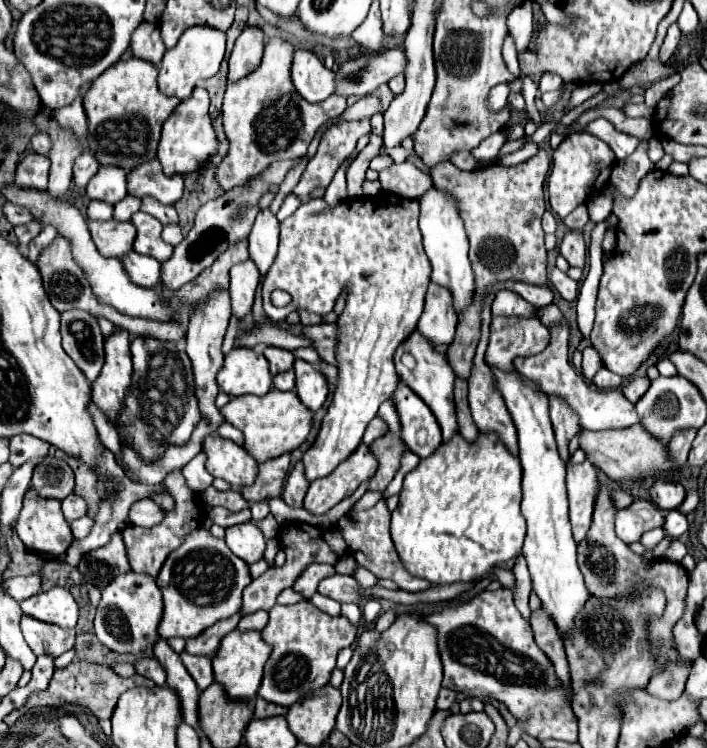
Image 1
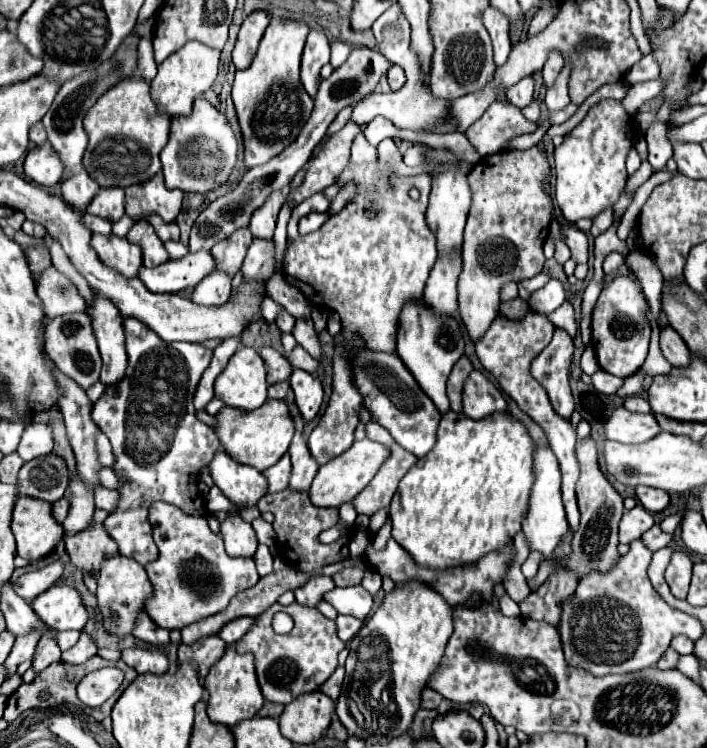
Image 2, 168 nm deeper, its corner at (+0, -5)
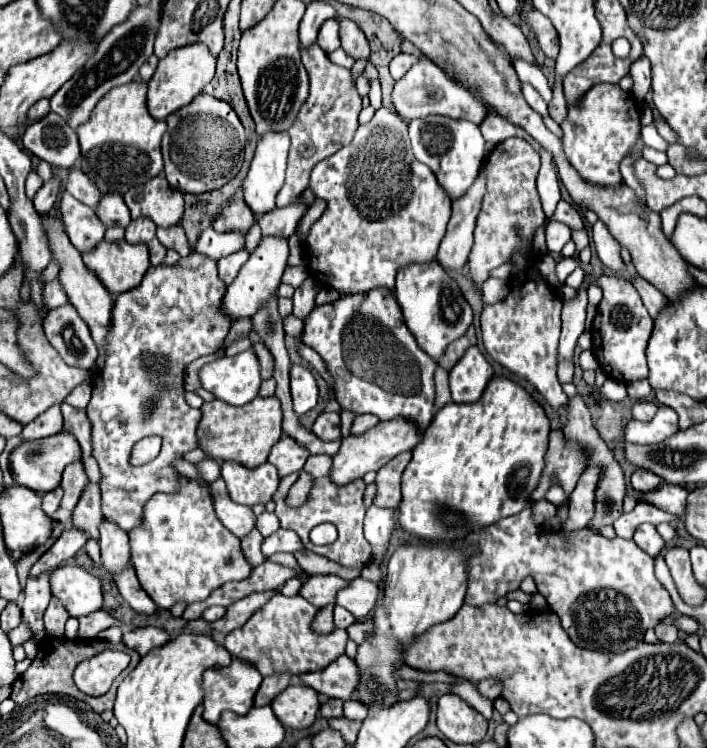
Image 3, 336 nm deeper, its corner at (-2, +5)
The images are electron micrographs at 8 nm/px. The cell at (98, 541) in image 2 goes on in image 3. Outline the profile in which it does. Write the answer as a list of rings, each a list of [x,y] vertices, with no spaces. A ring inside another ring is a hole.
[[[88,484],[86,492],[82,494],[82,500],[78,502],[78,508],[74,508],[72,524],[74,528],[82,530],[88,538],[98,540],[100,536],[100,522],[104,520],[102,508],[100,508],[100,488],[98,484]]]

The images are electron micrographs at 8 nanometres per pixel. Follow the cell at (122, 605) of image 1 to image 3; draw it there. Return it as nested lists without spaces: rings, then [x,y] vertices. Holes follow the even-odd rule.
[[[102,520],[98,542],[102,550],[102,566],[106,568],[106,572],[110,572],[110,576],[124,572],[128,564],[132,564],[128,534],[122,532],[116,524]]]

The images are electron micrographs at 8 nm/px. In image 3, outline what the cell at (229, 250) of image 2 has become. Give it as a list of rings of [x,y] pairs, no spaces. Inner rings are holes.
[[[242,198],[234,200],[230,204],[230,208],[226,208],[226,212],[212,224],[212,228],[216,232],[240,232],[246,234],[254,224],[254,214],[252,210],[246,206],[246,202]]]

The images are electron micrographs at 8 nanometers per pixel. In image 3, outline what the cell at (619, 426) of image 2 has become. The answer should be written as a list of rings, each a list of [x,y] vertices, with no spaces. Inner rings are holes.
[[[660,406],[650,422],[640,422],[636,418],[628,420],[624,436],[628,442],[634,444],[658,444],[676,430],[678,430],[678,414],[672,408]]]

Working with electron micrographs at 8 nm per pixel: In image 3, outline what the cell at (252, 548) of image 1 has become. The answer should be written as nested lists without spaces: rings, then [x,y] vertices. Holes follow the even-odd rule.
[[[222,478],[212,484],[212,492],[214,492],[214,510],[216,510],[216,516],[220,518],[220,522],[240,540],[244,536],[248,536],[256,526],[254,512],[248,506],[234,504],[230,500],[226,484]]]

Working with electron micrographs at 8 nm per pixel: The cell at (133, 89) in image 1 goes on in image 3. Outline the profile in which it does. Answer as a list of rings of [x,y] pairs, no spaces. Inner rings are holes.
[[[134,80],[130,84],[112,88],[94,106],[94,112],[92,112],[88,124],[84,124],[82,130],[78,130],[80,148],[82,148],[80,168],[82,168],[82,172],[86,172],[86,176],[90,176],[90,180],[94,180],[94,184],[98,186],[100,192],[120,192],[120,194],[124,194],[126,188],[130,188],[134,184],[144,184],[146,180],[158,176],[160,170],[162,170],[160,140],[166,132],[166,120],[154,120],[150,116],[148,106],[146,106],[146,92],[148,92],[148,84],[140,82],[140,80]]]

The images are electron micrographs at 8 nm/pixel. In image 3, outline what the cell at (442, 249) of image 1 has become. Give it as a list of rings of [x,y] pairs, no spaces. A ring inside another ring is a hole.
[[[428,116],[426,120],[410,122],[410,140],[416,160],[426,164],[436,174],[438,184],[446,190],[452,202],[456,202],[470,190],[470,186],[478,178],[486,152],[486,142],[482,140],[476,124],[468,120],[446,120],[444,116]]]

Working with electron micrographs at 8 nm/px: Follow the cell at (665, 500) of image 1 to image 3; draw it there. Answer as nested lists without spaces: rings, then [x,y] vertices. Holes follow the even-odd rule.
[[[636,470],[630,478],[632,482],[632,488],[638,490],[638,492],[652,492],[654,488],[658,488],[658,484],[662,484],[662,478],[654,476],[652,472],[642,472],[642,470]]]

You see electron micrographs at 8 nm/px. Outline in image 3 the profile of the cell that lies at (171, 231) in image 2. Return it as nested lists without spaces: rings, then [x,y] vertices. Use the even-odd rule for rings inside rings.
[[[180,224],[172,226],[172,228],[158,228],[158,240],[166,246],[166,248],[174,248],[180,256],[188,256],[192,250],[186,242],[186,234],[184,228]]]

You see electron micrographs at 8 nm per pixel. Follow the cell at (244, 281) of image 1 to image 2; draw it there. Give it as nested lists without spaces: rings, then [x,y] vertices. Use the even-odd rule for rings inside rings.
[[[254,238],[250,248],[248,248],[248,254],[246,254],[246,260],[242,264],[242,274],[244,278],[256,278],[256,280],[262,280],[262,278],[270,278],[274,274],[274,240],[260,240],[260,238]]]

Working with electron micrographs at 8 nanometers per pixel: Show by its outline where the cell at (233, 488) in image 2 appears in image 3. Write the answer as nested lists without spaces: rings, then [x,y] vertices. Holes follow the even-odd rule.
[[[222,462],[222,478],[236,504],[266,504],[278,488],[278,472],[270,462],[246,468],[238,462]]]

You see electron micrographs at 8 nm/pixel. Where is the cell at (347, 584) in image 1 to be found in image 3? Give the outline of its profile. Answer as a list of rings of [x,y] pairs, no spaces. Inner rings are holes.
[[[358,576],[336,594],[336,604],[346,608],[356,620],[362,620],[370,614],[374,604],[378,604],[378,586]]]

